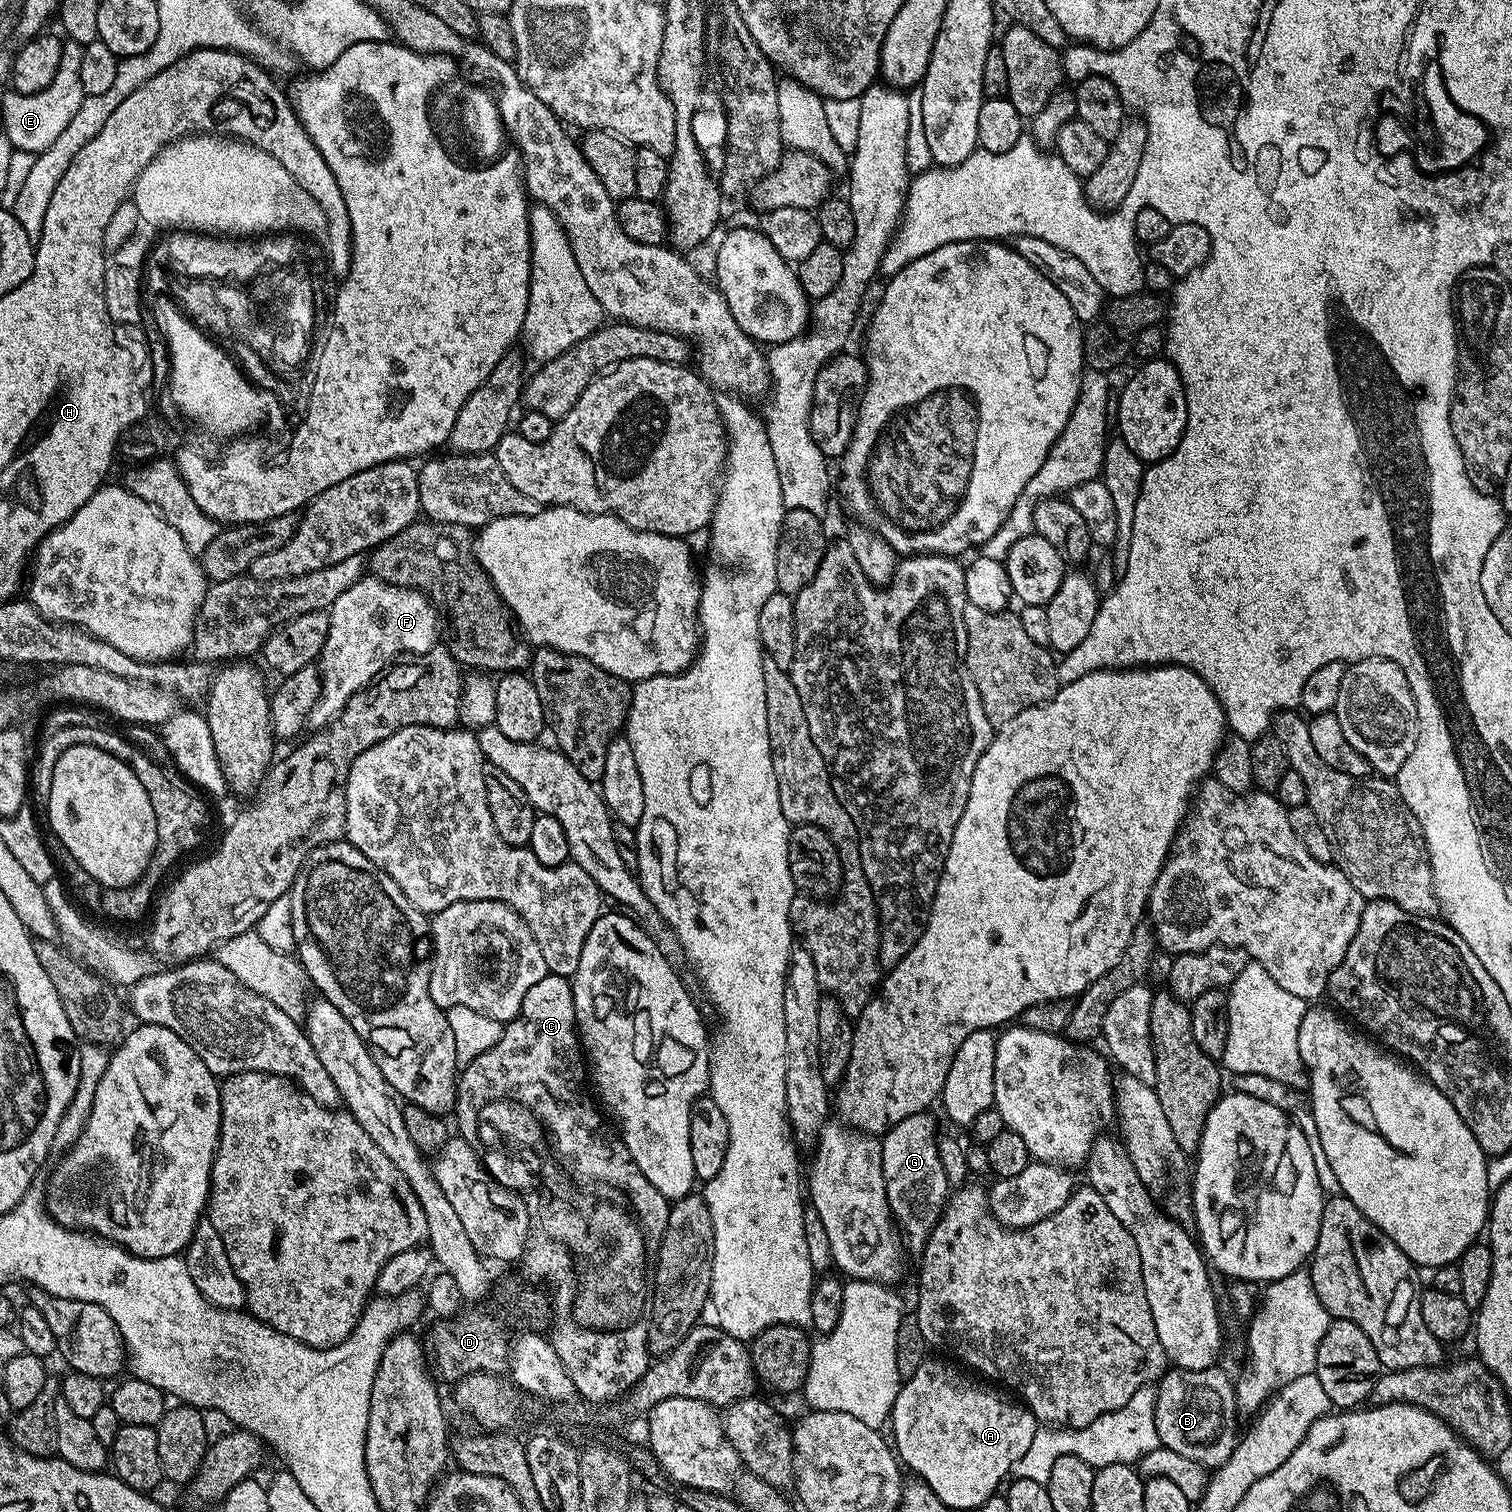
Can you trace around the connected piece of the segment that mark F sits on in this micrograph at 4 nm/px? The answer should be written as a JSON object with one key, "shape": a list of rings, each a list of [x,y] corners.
{"shape":[[[371,574],[354,582],[327,609],[330,630],[318,661],[320,697],[308,713],[307,723],[316,730],[326,727],[354,694],[373,683],[403,652],[423,654],[437,647],[435,611],[432,601],[415,588],[387,584]]]}

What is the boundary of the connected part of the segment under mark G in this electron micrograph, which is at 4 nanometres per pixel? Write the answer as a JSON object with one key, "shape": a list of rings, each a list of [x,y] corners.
{"shape":[[[919,1112],[883,1133],[882,1174],[886,1182],[891,1217],[895,1221],[903,1243],[916,1254],[923,1253],[933,1226],[940,1221],[944,1205],[948,1202],[950,1185],[939,1157],[936,1120],[928,1112]]]}

